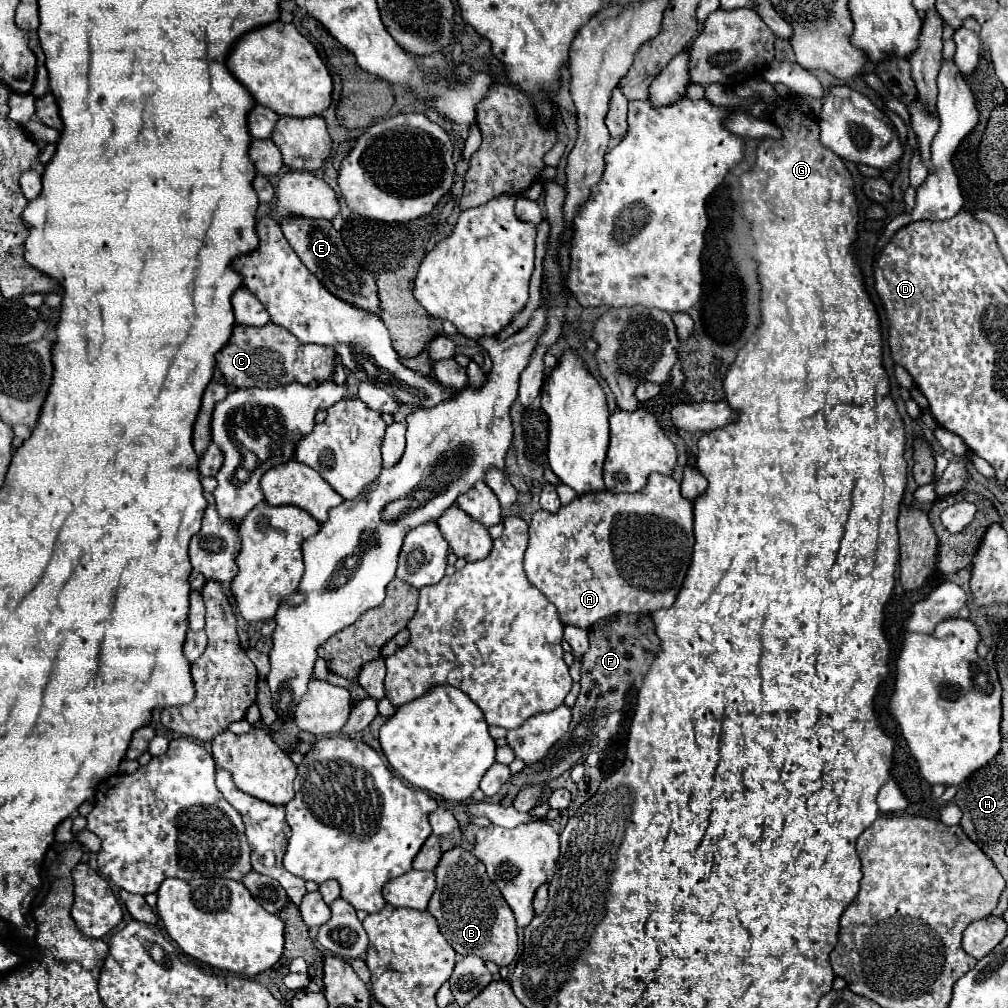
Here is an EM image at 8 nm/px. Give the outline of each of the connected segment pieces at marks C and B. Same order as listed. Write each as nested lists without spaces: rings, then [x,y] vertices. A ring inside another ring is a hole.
[[[267,322],[265,326],[257,326],[257,328],[237,324],[233,328],[233,334],[227,346],[223,346],[221,352],[217,352],[215,360],[227,384],[235,388],[249,388],[249,386],[275,388],[291,382],[309,384],[311,380],[317,380],[317,382],[331,380],[333,378],[331,374],[335,368],[335,350],[329,346],[301,344],[293,334],[289,334],[281,326],[275,326],[273,322]]]
[[[455,846],[441,856],[435,876],[437,886],[427,910],[435,916],[441,934],[453,950],[457,954],[475,954],[485,962],[493,960],[497,966],[509,966],[517,954],[517,924],[509,904],[489,880],[485,864],[479,862],[471,850]]]

